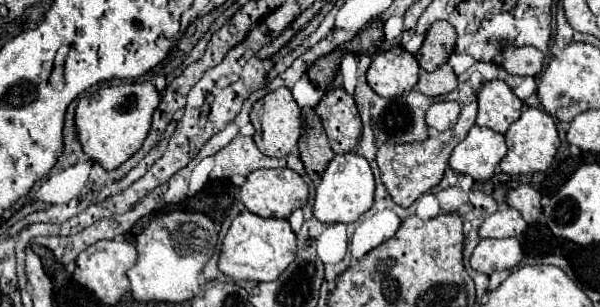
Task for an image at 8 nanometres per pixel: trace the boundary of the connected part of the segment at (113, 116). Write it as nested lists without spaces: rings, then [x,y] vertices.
[[[125,83],[97,89],[77,105],[75,125],[83,151],[105,169],[115,169],[137,153],[151,129],[151,115],[159,105],[159,91],[151,83]]]

